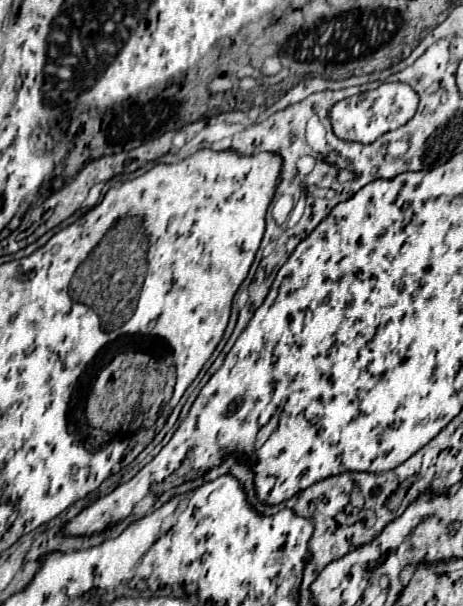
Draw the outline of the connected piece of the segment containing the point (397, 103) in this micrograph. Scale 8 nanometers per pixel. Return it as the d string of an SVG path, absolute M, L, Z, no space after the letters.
M383 83L373 91L359 93L359 95L339 101L331 109L333 131L339 139L369 145L375 139L379 139L381 135L385 135L387 131L399 129L407 121L411 121L413 115L417 113L417 105L419 105L419 95L407 83Z

